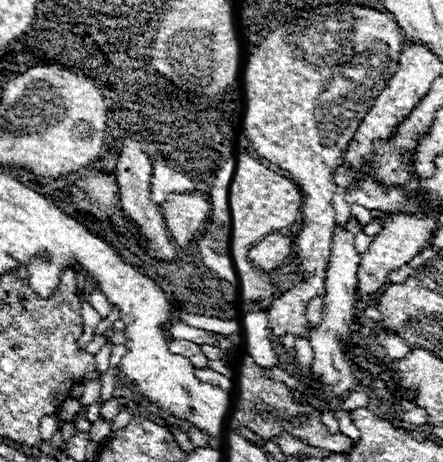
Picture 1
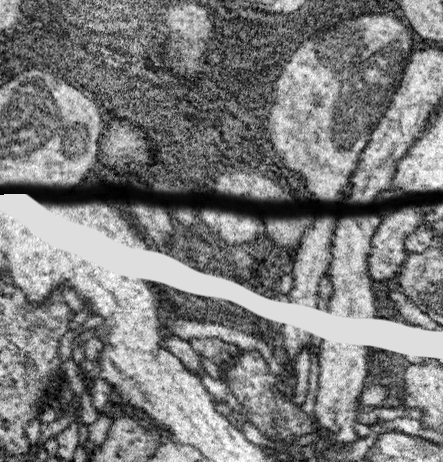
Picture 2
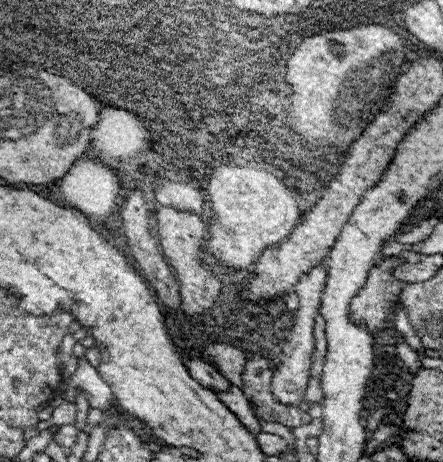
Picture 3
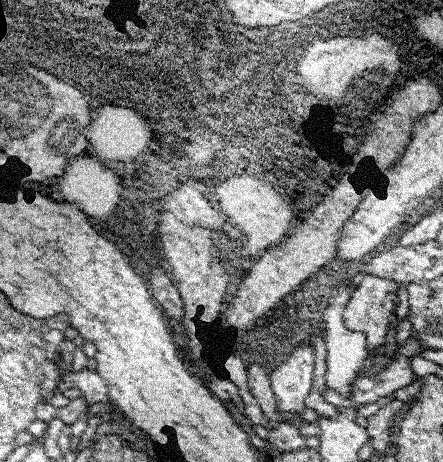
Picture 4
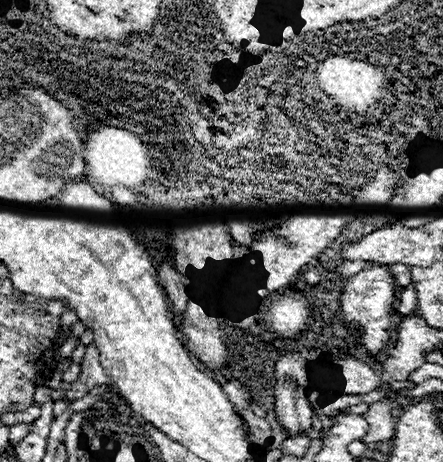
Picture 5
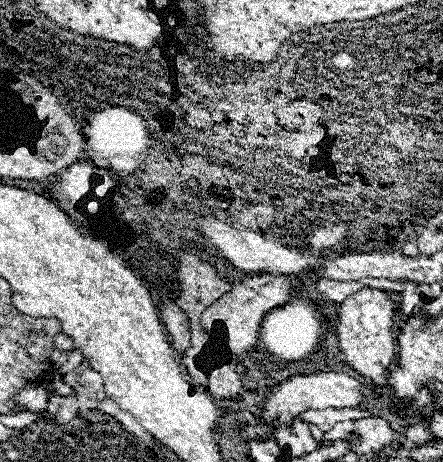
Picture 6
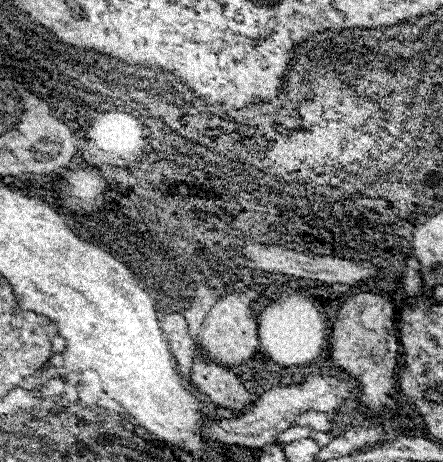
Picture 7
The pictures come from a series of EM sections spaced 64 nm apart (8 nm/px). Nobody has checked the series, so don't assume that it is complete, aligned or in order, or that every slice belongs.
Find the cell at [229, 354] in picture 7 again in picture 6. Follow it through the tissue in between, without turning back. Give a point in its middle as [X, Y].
[235, 320]

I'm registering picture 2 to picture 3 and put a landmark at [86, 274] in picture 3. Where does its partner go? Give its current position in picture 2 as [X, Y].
[82, 268]

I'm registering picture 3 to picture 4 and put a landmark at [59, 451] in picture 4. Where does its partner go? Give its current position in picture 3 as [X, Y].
[59, 451]

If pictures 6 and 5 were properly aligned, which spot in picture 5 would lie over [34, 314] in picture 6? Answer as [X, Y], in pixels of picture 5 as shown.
[35, 292]

